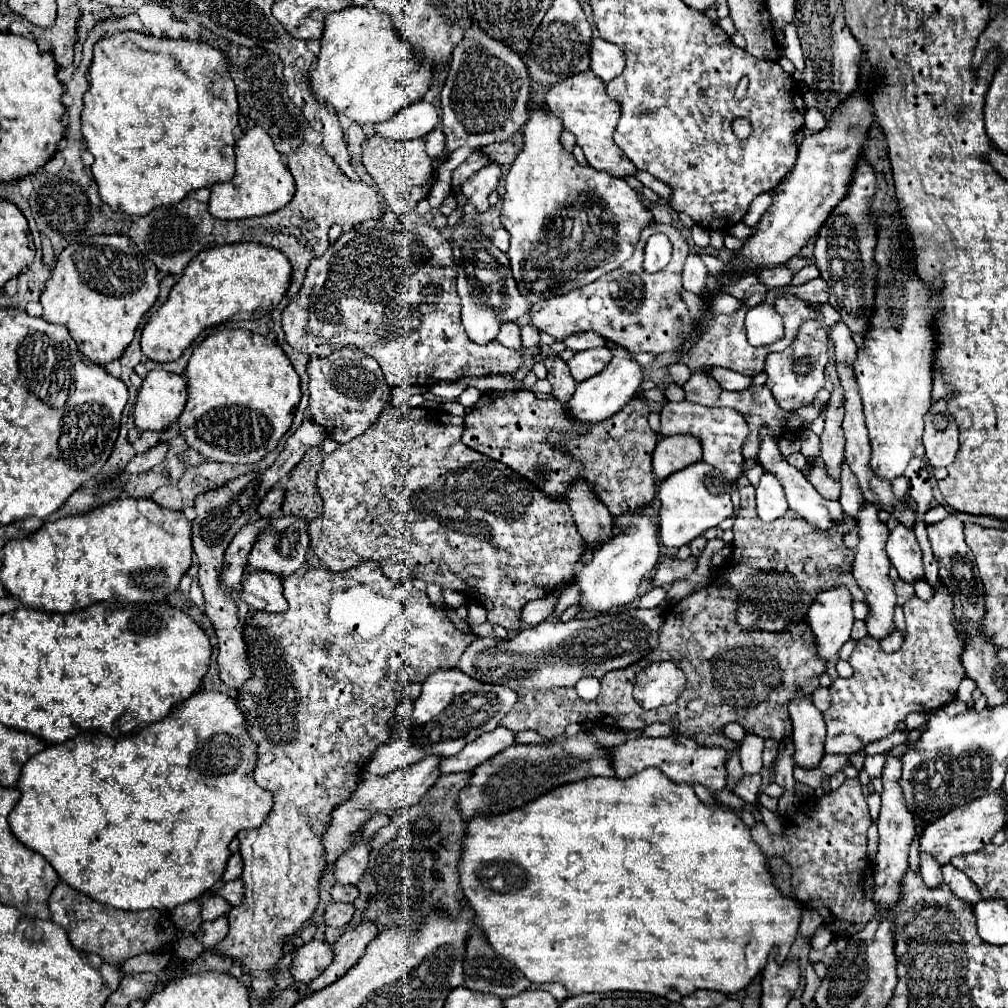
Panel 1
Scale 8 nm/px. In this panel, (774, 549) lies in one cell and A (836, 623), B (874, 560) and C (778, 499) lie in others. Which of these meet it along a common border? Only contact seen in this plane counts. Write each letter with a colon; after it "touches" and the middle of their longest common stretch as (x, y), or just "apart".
A: touches (827, 590)
B: touches (854, 577)
C: touches (774, 519)

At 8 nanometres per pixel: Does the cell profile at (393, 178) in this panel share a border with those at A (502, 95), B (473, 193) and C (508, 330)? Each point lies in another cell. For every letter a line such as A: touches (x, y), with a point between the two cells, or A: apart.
A: touches (431, 166)
B: apart
C: apart

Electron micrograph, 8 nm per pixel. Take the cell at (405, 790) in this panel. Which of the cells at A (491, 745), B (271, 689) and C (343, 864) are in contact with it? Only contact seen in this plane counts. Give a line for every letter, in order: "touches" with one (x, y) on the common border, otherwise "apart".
A: touches (438, 767)
B: touches (332, 813)
C: touches (341, 854)

